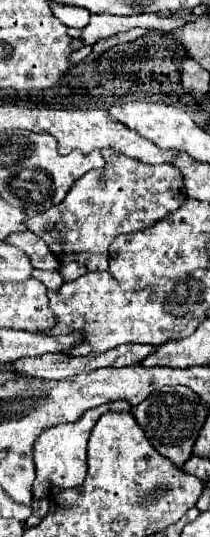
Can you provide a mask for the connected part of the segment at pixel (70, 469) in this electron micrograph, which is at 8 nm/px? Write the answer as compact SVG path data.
M113 401L95 409L89 409L79 421L73 425L55 425L35 441L35 467L37 467L37 477L33 483L33 495L39 499L51 499L51 495L57 495L63 489L77 487L85 481L87 475L87 441L91 435L93 425L99 420L101 413L105 411L129 411L129 405L125 401Z

